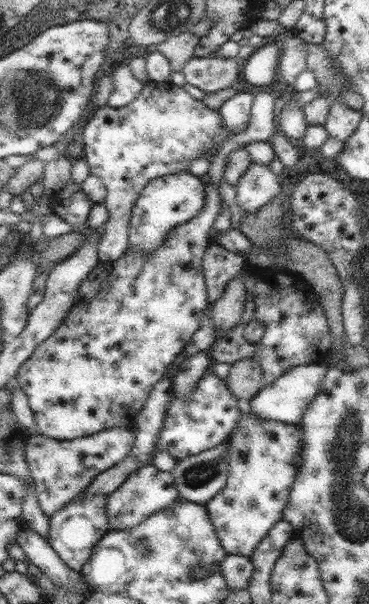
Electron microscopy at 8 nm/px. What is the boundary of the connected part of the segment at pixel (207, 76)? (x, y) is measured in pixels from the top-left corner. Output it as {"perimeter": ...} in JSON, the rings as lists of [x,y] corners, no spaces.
{"perimeter":[[[217,55],[191,57],[184,66],[184,76],[188,84],[201,88],[206,94],[228,87],[239,78],[239,58],[225,58]]]}

